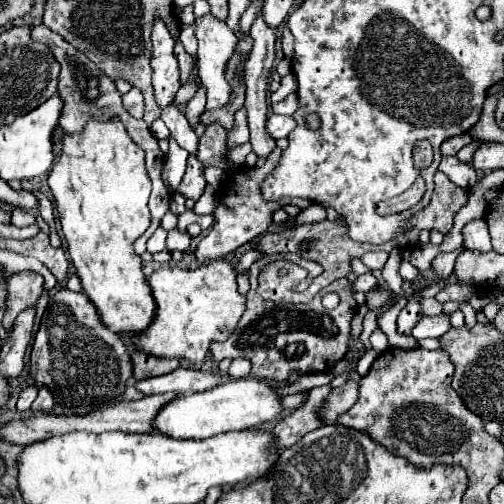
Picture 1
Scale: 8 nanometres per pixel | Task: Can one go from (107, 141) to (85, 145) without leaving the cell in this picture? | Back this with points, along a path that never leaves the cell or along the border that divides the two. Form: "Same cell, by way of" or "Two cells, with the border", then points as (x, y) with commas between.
Same cell, by way of (88, 147)

